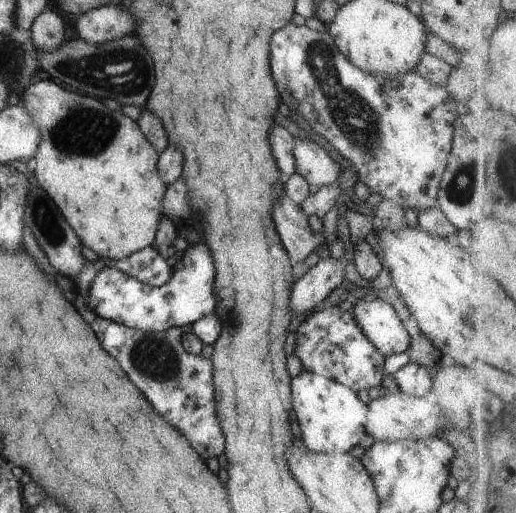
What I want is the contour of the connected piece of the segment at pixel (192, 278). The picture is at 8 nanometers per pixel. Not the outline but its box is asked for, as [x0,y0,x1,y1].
[88,244,216,332]

